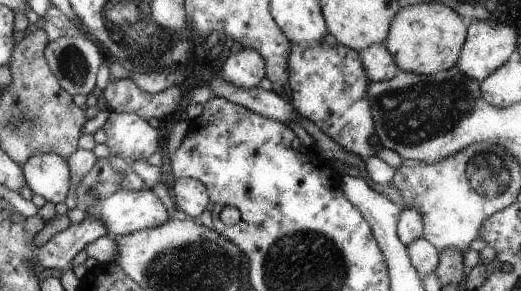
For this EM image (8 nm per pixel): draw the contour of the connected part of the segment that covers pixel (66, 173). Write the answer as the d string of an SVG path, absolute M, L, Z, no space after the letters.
M58 154L33 156L21 166L26 185L42 195L47 202L64 202L70 191L70 170L65 159Z

